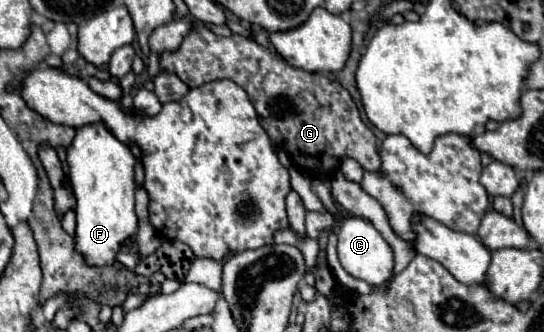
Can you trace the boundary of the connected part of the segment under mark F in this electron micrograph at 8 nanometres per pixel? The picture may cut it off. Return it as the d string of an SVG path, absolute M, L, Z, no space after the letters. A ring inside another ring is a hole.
M85 125L77 129L73 145L67 149L69 181L75 195L75 251L89 267L109 267L121 247L137 235L135 215L135 157L127 145L117 141L105 125Z

